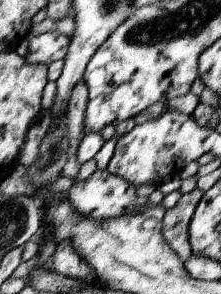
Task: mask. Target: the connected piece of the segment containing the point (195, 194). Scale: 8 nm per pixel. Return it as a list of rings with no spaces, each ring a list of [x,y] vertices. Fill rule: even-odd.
[[[196,187],[190,194],[183,195],[174,208],[166,210],[163,218],[163,239],[182,262],[192,256],[188,229],[203,194],[204,192]]]

